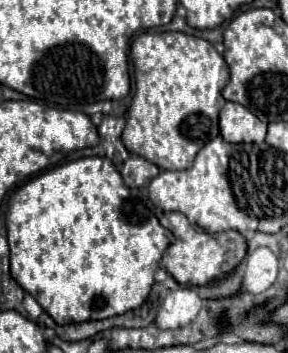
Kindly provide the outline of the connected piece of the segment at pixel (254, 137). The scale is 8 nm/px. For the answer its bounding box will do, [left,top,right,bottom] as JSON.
[220,102,266,142]

